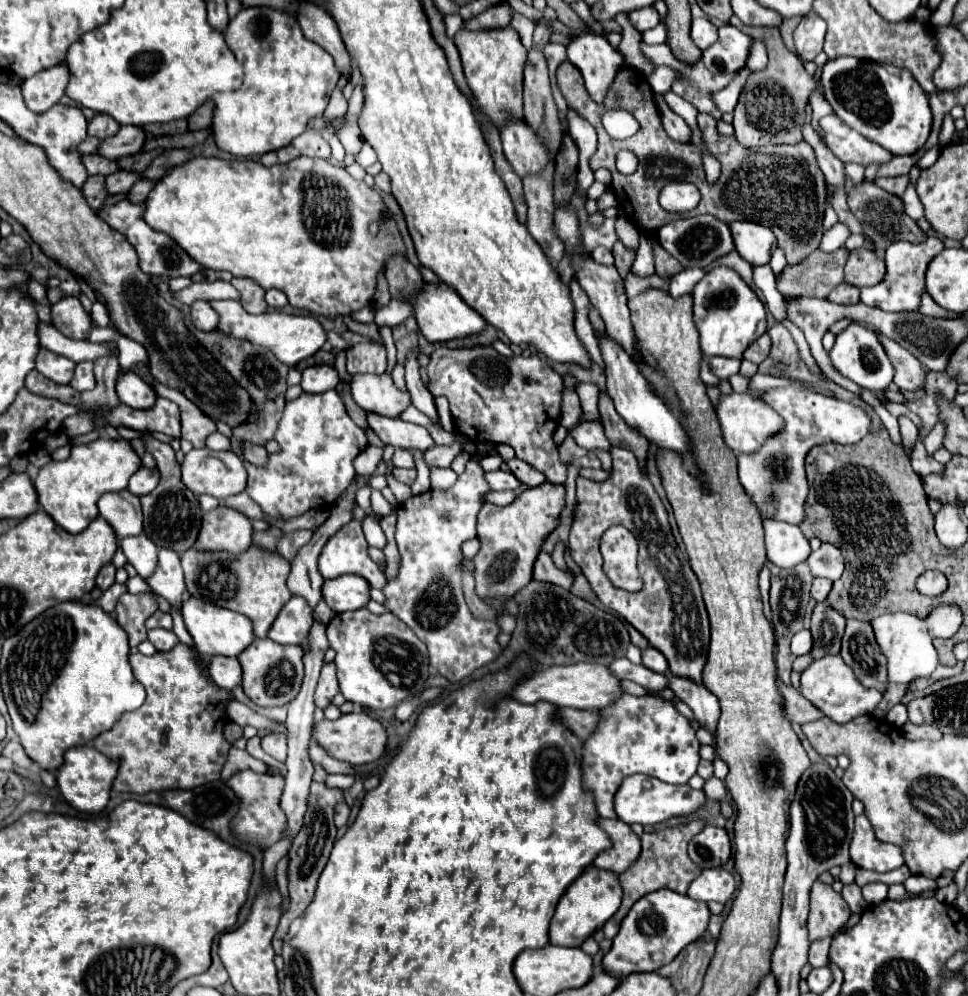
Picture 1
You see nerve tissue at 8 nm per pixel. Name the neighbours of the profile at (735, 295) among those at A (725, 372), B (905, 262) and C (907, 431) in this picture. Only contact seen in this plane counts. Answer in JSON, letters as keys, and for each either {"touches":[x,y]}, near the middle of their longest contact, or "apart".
{"A":{"touches":[725,357]},"B":"apart","C":"apart"}

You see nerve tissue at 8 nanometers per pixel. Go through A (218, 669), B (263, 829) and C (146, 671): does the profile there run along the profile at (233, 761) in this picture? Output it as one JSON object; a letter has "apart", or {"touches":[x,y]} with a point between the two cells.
{"A":"apart","B":{"touches":[247,769]},"C":{"touches":[225,762]}}

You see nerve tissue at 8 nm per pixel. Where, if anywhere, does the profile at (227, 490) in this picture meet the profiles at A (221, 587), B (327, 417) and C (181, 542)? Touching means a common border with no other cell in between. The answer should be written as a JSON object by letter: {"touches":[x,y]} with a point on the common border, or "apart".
{"A":"apart","B":{"touches":[246,474]},"C":{"touches":[185,484]}}

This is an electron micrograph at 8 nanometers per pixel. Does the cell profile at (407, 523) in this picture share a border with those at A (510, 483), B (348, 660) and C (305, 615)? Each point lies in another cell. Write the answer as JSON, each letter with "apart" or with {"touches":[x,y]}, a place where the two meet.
{"A":{"touches":[485,482]},"B":{"touches":[415,635]},"C":"apart"}

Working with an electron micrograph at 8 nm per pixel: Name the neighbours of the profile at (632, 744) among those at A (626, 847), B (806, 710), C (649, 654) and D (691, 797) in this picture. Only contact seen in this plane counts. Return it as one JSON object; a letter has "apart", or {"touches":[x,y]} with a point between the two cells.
{"A":{"touches":[608,818]},"B":"apart","C":"apart","D":{"touches":[645,775]}}

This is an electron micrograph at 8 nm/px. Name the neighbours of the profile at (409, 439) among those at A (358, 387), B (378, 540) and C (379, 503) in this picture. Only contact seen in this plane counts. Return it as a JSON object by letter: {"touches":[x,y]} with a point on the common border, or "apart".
{"A":{"touches":[382,415]},"B":"apart","C":"apart"}

